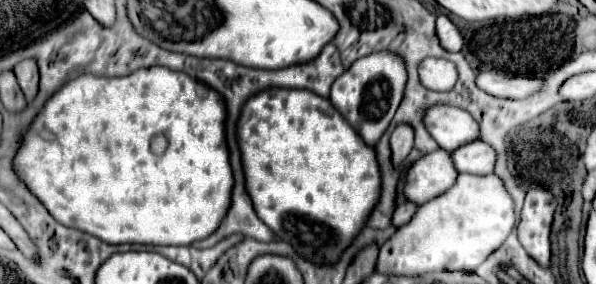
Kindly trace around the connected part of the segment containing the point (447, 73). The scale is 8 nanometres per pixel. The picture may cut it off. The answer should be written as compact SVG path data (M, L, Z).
M424 59L420 63L420 81L434 91L450 91L458 81L458 69L448 59Z

